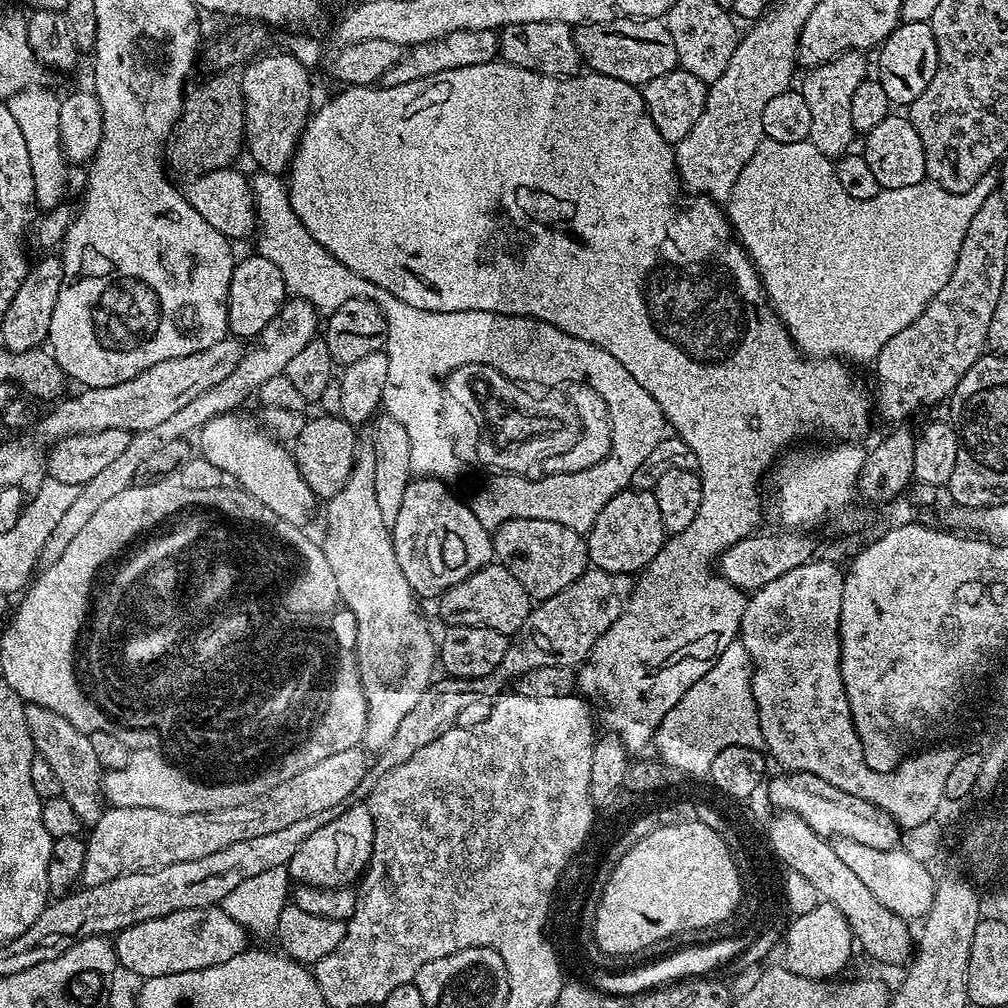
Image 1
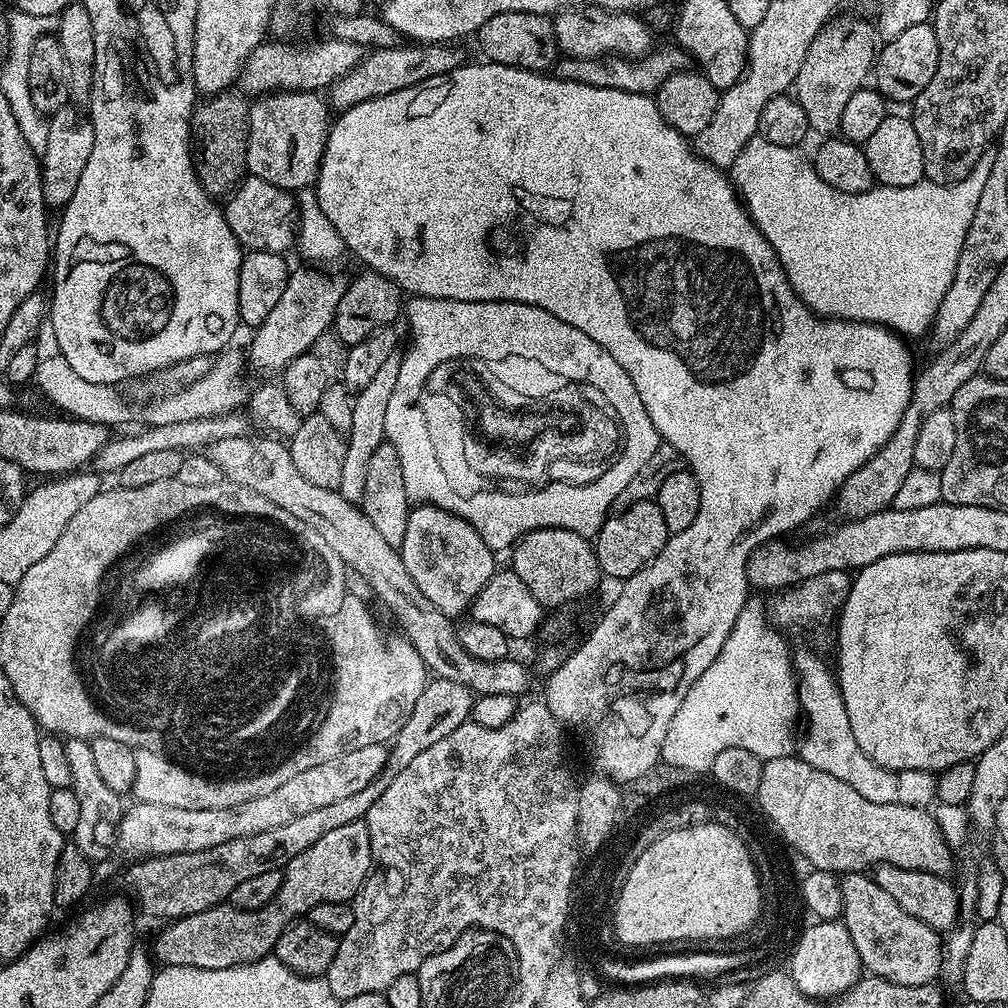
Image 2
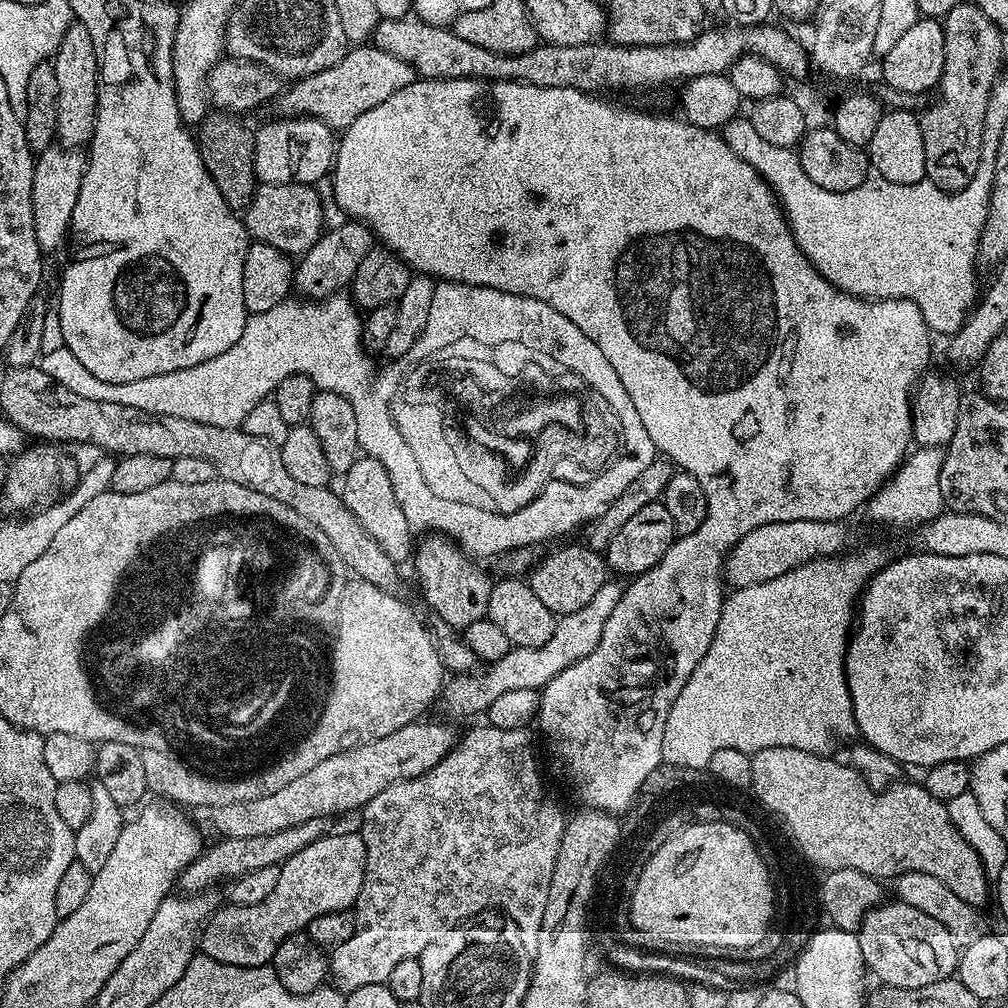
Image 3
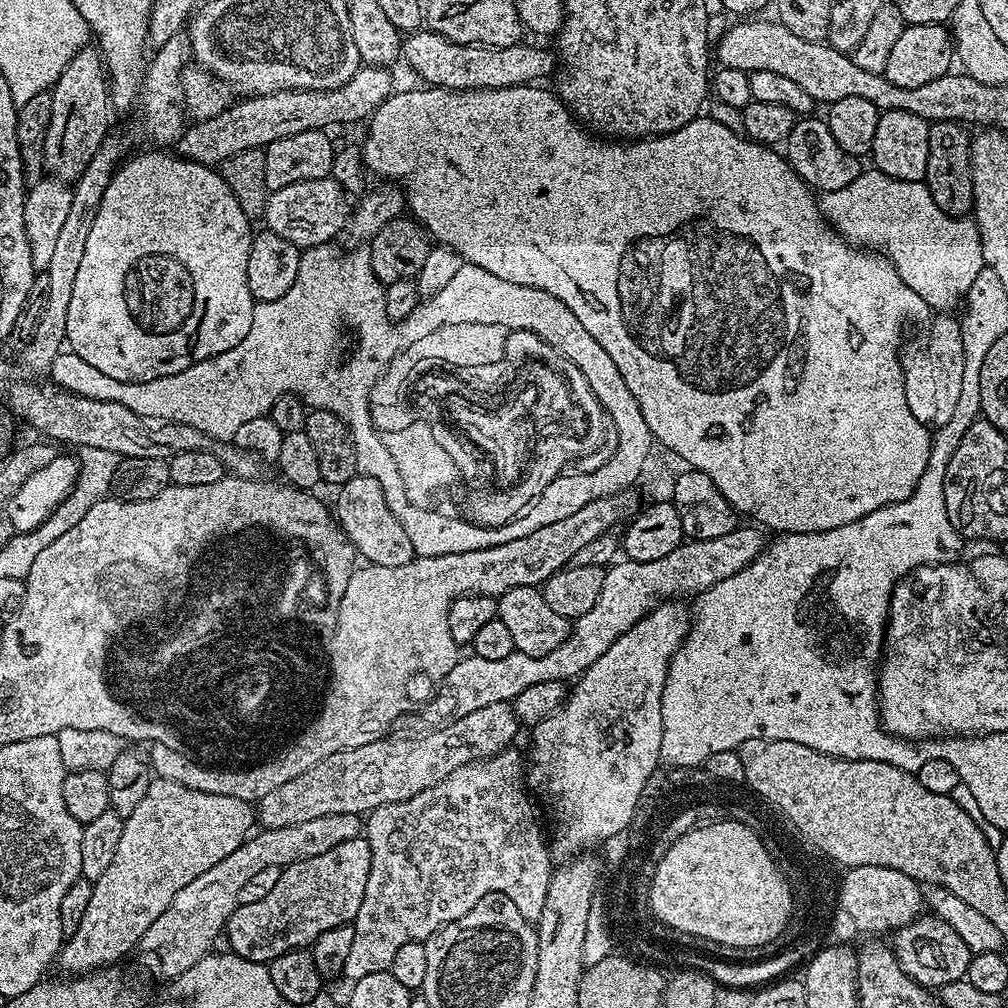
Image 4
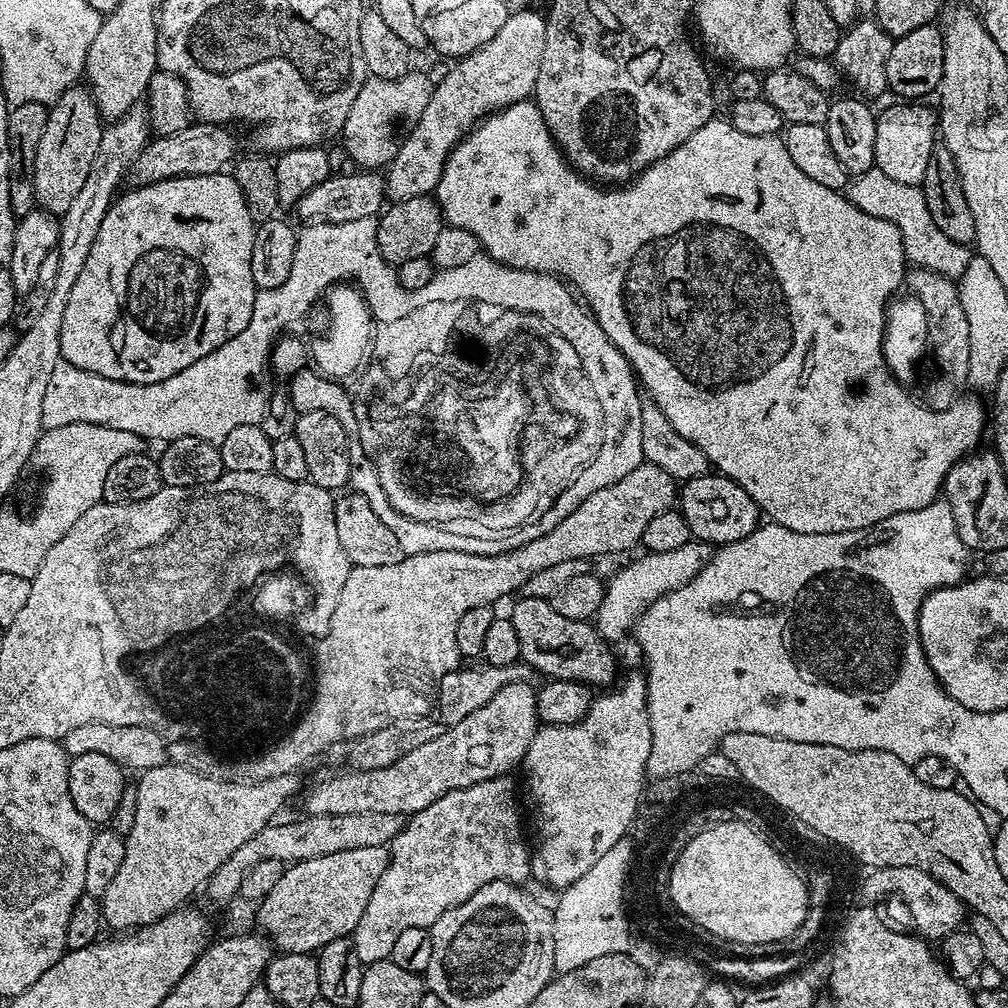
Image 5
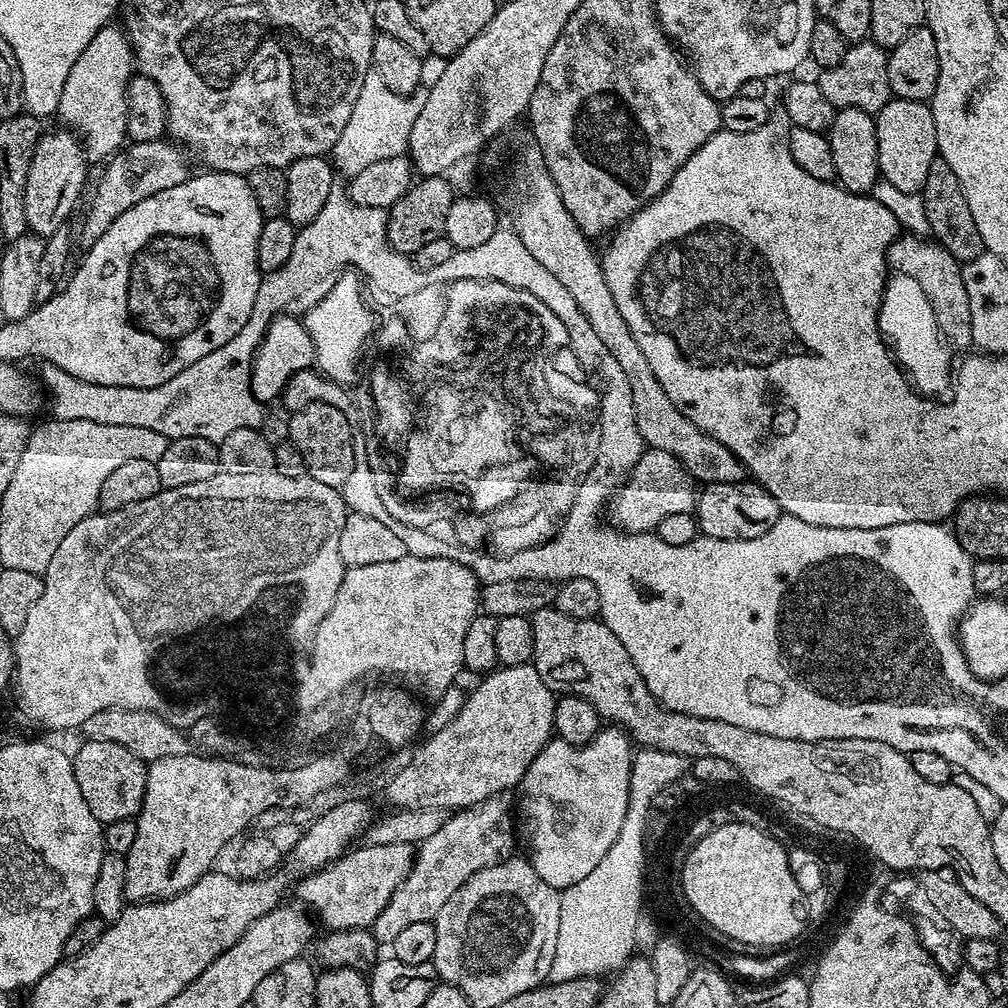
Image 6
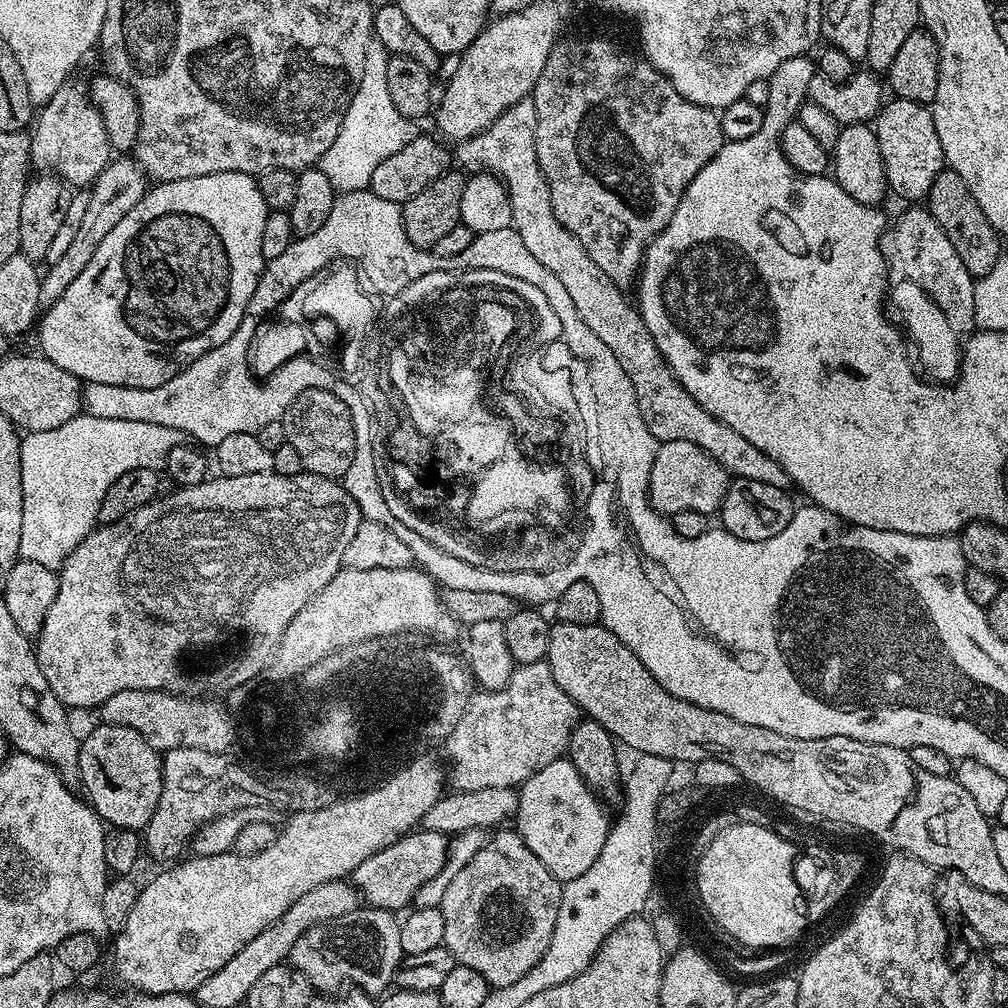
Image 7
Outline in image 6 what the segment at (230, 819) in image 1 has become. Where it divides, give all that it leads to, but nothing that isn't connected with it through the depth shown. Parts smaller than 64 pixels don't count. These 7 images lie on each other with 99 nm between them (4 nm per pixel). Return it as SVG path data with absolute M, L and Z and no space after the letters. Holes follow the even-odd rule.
M533 664L522 666L500 666L487 673L484 680L471 693L464 697L464 705L458 715L449 724L433 731L428 741L413 754L409 760L401 763L397 772L387 777L388 785L384 796L396 810L406 808L439 808L441 810L459 810L471 808L473 804L488 800L491 796L504 794L507 788L515 789L526 766L538 758L538 754L554 736L554 710L557 697L542 682L542 674Z

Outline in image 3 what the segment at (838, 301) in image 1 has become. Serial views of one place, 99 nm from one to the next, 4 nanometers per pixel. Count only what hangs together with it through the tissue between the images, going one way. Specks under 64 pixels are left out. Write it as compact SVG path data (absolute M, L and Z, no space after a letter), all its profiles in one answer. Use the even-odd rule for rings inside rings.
M737 118L726 122L722 135L730 150L734 150L738 158L754 166L757 174L772 187L772 193L780 201L784 219L788 221L788 228L792 231L796 245L812 267L818 269L834 287L850 296L861 298L913 300L918 310L922 310L922 318L933 333L941 332L944 338L956 335L978 300L978 242L982 226L986 222L994 178L992 157L981 155L974 178L957 192L943 192L927 179L902 186L879 178L864 180L862 186L854 186L854 190L831 192L822 190L822 186L814 186L814 182L806 178L806 170L802 170L800 165L799 151L770 146L770 142L758 138L751 119Z

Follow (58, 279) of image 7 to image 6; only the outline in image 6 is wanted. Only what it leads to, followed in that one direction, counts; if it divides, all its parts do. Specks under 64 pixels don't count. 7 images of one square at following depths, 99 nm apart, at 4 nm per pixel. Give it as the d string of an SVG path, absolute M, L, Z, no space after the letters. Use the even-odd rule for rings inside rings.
M161 138L154 142L129 143L120 149L103 165L104 173L92 192L92 202L88 206L88 213L84 216L84 225L78 232L78 244L87 250L114 226L117 218L122 218L130 206L138 206L146 198L154 198L154 194L162 194L162 190L170 190L170 186L178 186L190 179L188 160L183 147L177 146L171 139Z

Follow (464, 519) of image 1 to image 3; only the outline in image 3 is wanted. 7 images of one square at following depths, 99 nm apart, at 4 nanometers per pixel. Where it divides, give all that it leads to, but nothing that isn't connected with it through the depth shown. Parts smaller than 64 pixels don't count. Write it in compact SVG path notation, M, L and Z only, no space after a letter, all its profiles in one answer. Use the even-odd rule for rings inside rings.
M428 534L423 537L424 540L415 545L414 561L416 560L416 580L420 583L420 588L424 591L424 600L432 607L432 612L437 617L439 623L450 626L451 628L462 630L472 623L485 619L490 606L490 590L492 589L493 577L488 577L482 569L479 568L477 561L473 557L466 556L459 546L452 543L447 536L443 534Z

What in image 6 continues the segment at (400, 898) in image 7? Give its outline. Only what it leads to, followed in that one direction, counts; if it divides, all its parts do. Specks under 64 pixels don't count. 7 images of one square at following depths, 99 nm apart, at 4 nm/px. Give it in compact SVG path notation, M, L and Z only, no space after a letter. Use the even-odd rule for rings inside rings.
M364 844L359 847L345 852L333 864L307 873L301 879L304 881L296 888L296 896L301 900L297 901L305 909L311 910L315 919L325 924L325 929L368 928L376 921L378 914L384 911L386 902L390 902L398 886L402 886L402 882L410 874L414 859L413 845Z

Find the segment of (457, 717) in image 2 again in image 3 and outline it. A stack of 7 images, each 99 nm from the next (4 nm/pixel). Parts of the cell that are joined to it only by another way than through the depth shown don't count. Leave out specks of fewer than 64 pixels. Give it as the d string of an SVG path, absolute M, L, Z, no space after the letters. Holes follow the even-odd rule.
M310 818L310 822L302 822L299 826L292 826L287 830L280 830L277 834L263 835L257 838L228 838L223 837L218 843L205 847L200 856L194 860L180 875L178 886L181 891L193 892L209 891L218 882L230 882L251 870L260 870L265 866L279 866L290 857L320 840L329 833L329 821L325 818Z

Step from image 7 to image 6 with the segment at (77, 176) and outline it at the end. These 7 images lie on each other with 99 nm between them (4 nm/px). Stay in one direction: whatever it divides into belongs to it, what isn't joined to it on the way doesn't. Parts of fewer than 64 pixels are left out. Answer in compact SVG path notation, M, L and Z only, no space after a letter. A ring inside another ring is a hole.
M112 22L105 24L102 30L98 30L98 34L94 34L94 38L90 38L90 46L86 46L86 50L78 54L78 62L74 62L74 67L66 77L62 102L58 102L56 111L58 120L64 123L61 125L82 138L84 151L92 162L104 162L115 156L125 147L128 134L128 82L134 75L134 57L123 27L116 25L115 28L114 25Z

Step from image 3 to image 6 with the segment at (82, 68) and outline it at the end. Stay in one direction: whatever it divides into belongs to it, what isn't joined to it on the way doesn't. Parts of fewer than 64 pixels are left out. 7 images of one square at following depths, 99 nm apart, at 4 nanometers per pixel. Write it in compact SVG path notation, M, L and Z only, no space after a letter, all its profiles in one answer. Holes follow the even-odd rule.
M71 130L45 131L36 143L34 158L30 162L30 174L26 174L26 222L33 236L47 237L54 230L65 227L68 215L76 208L84 183L88 180L90 161L84 151L81 137Z

